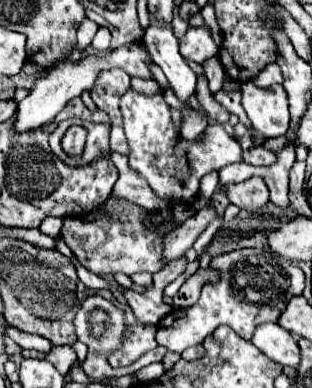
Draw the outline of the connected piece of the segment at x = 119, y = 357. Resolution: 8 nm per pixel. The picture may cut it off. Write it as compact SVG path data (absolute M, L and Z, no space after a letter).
M102 290L100 294L102 294L106 300L114 302L118 308L124 310L124 322L126 322L126 326L129 325L128 332L123 339L123 346L118 348L118 352L110 352L110 354L108 354L110 366L114 366L114 368L116 368L116 366L128 366L128 364L132 364L134 360L138 360L142 352L148 352L148 350L152 350L152 348L158 346L158 344L156 344L156 338L154 338L156 326L152 326L152 324L148 324L148 326L136 324L136 318L132 316L132 310L130 310L126 304L120 304L120 302L112 296L112 292Z

